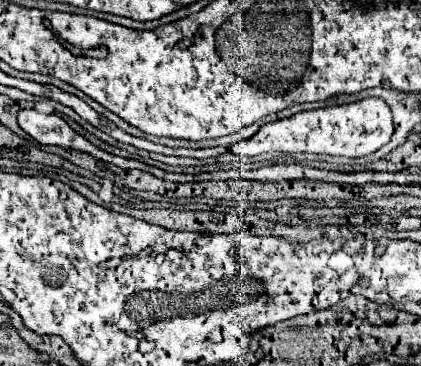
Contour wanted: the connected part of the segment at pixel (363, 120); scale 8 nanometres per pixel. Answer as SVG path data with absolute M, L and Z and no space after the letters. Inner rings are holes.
M365 98L351 104L327 106L319 110L299 112L287 120L265 124L255 136L241 140L233 146L249 146L245 156L257 156L263 152L313 152L329 156L361 158L377 152L393 136L391 110L381 98Z

